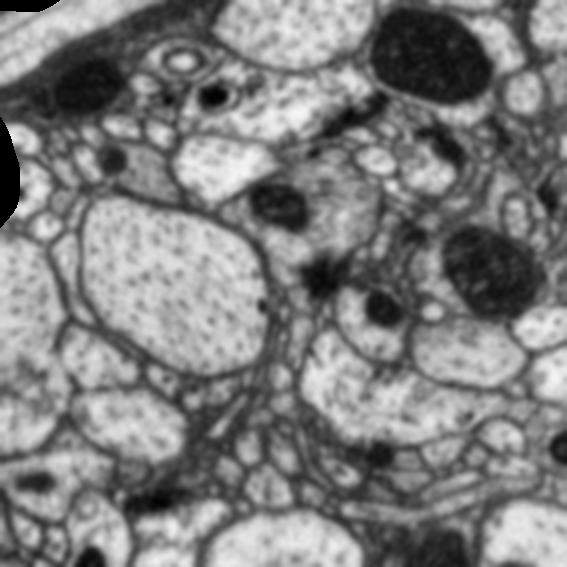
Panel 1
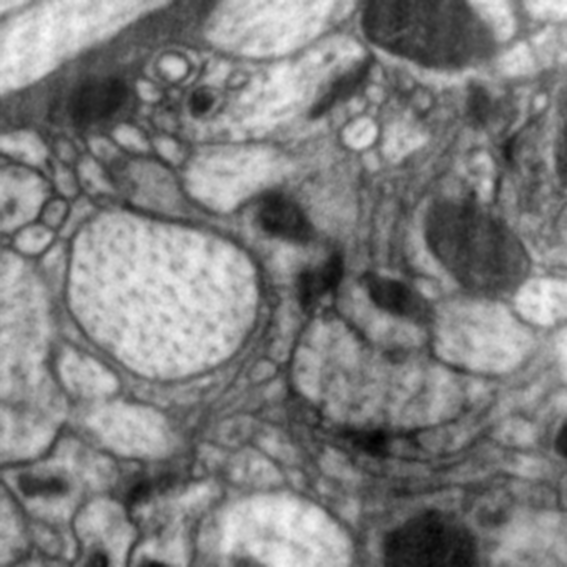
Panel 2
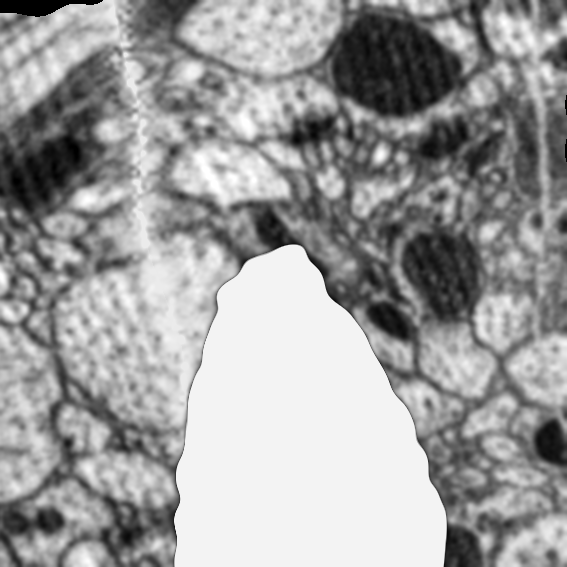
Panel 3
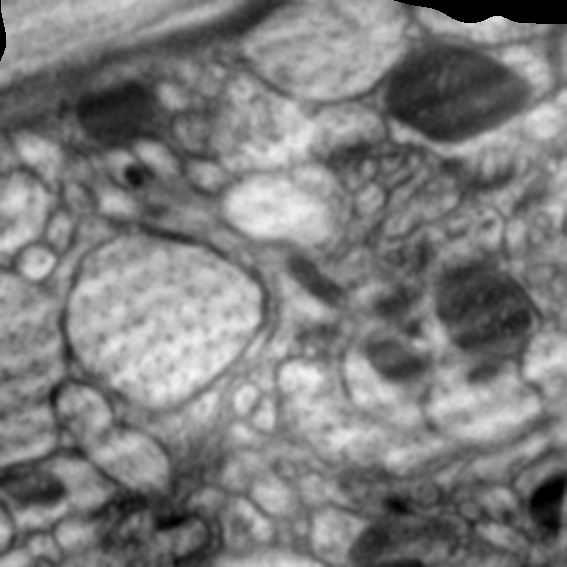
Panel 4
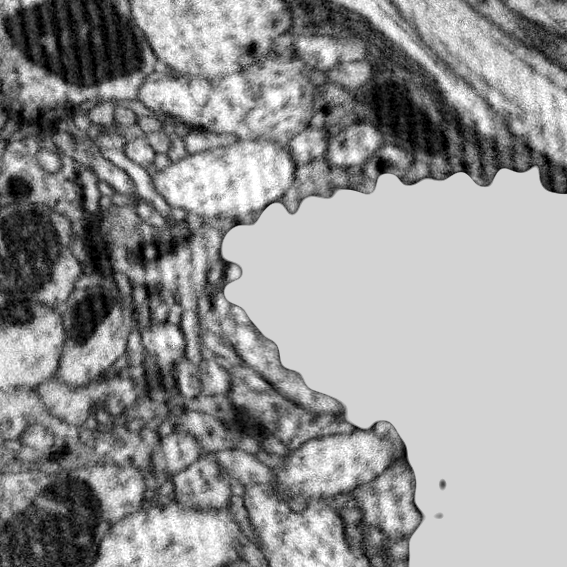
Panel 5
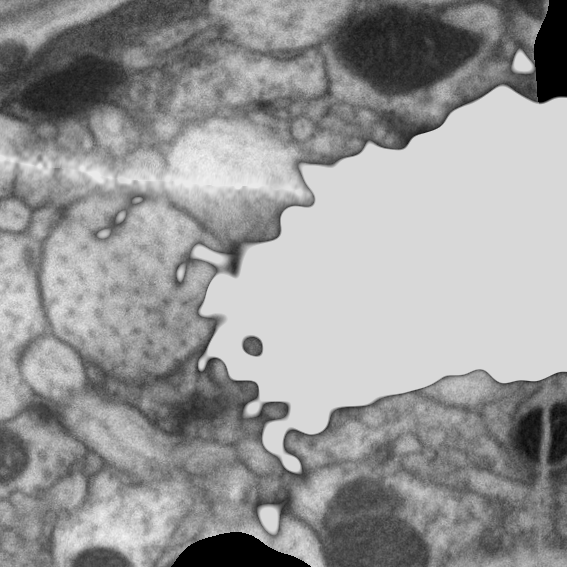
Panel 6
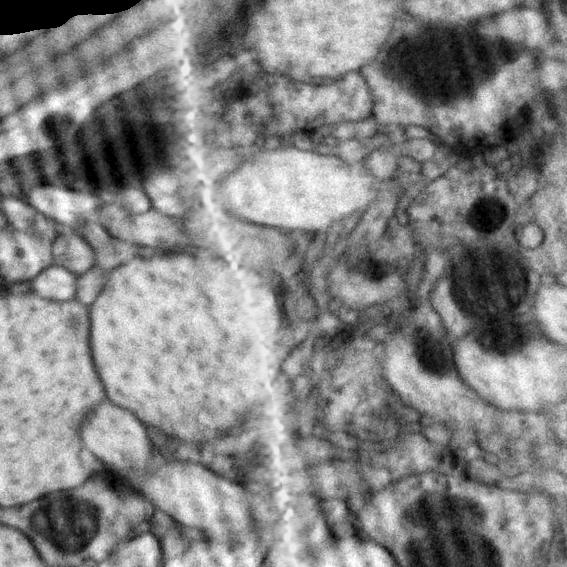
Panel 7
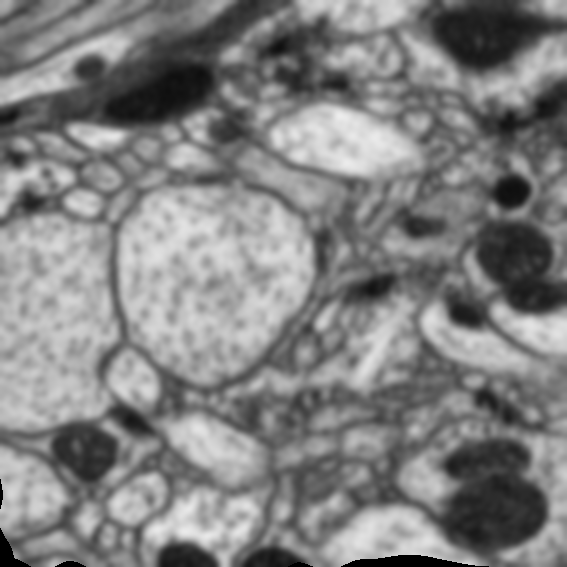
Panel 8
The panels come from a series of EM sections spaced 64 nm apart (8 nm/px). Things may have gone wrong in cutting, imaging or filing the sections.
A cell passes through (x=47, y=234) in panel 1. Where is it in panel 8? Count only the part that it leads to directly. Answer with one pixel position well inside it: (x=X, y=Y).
(x=80, y=201)

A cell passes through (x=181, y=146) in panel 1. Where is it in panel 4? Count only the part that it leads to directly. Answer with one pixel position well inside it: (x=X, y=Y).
(x=268, y=210)

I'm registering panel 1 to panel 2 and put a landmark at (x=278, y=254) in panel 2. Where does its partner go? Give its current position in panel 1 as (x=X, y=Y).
(x=283, y=249)

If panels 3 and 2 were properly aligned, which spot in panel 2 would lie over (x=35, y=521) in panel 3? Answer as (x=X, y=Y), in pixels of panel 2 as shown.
(x=48, y=484)

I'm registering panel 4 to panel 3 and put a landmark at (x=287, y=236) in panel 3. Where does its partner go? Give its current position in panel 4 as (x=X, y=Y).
(x=309, y=264)

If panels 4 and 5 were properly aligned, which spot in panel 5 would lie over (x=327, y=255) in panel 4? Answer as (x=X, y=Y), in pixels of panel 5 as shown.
(x=174, y=215)

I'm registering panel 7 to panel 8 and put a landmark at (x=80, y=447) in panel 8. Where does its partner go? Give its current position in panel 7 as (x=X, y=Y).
(x=60, y=518)

